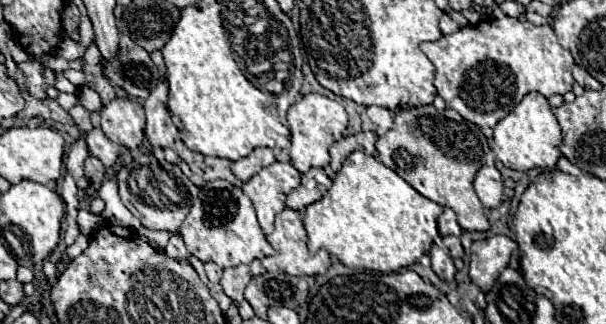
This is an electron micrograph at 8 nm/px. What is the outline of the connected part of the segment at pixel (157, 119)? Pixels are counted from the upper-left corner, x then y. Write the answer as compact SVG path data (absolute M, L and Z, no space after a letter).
M157 84L157 88L149 94L149 98L143 102L145 116L147 116L147 128L145 136L151 142L153 148L171 148L177 136L177 128L169 116L167 110L167 84Z

